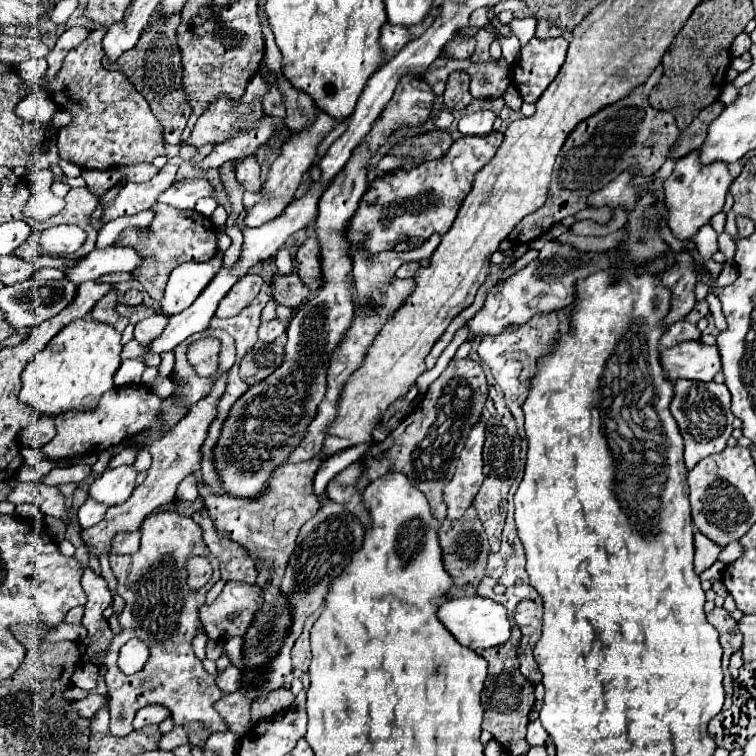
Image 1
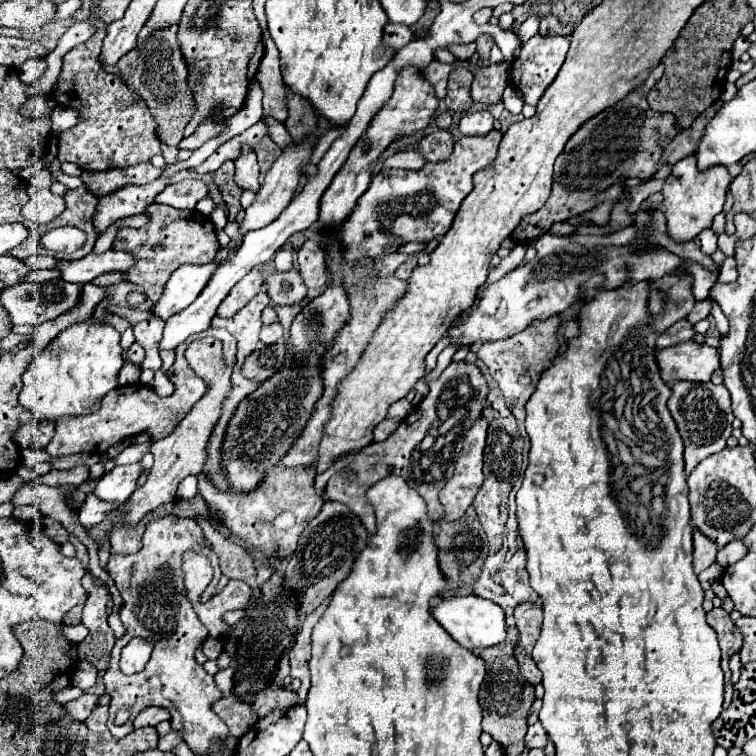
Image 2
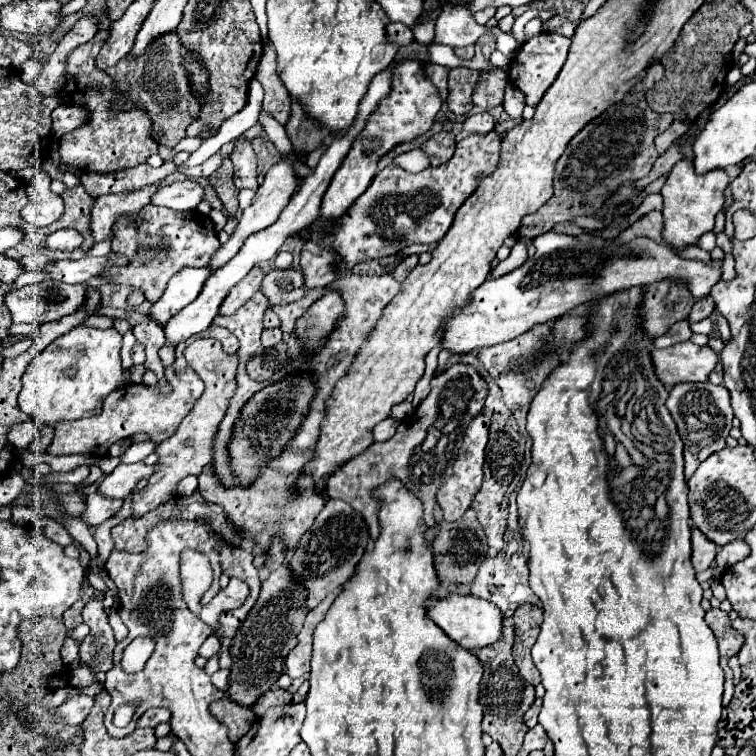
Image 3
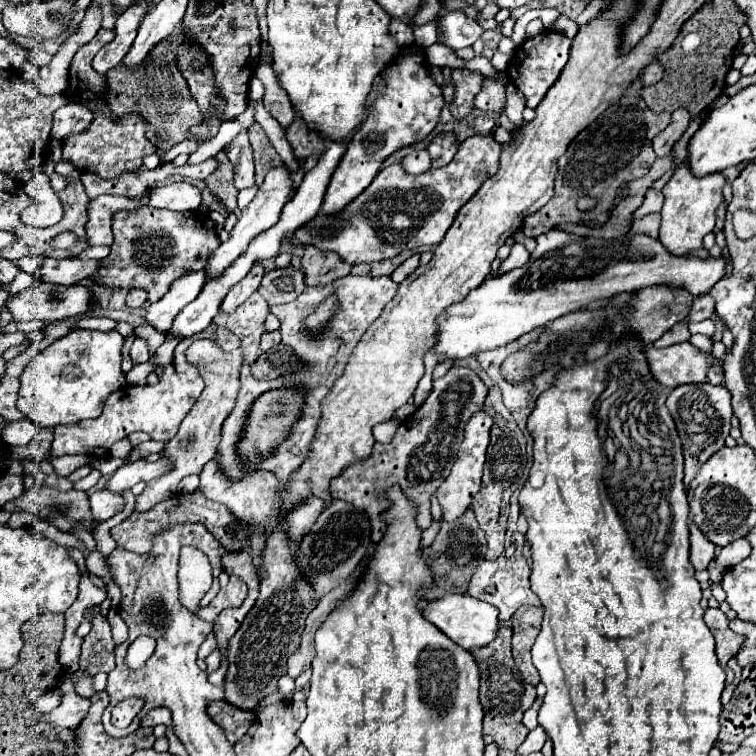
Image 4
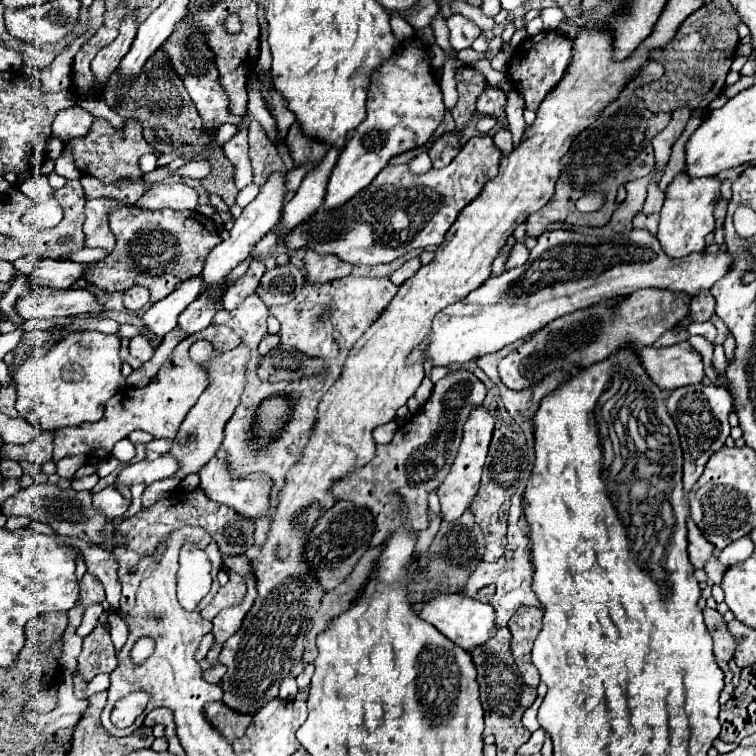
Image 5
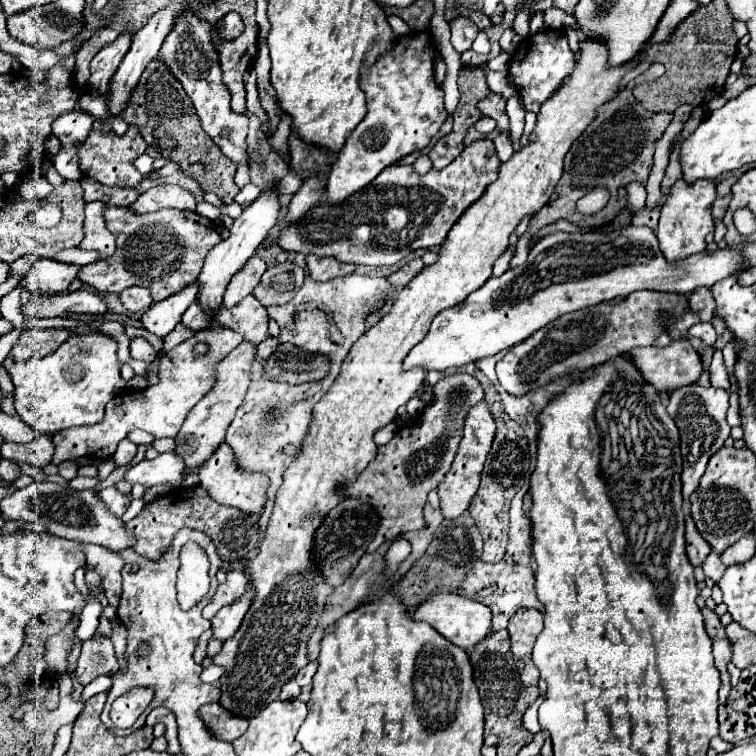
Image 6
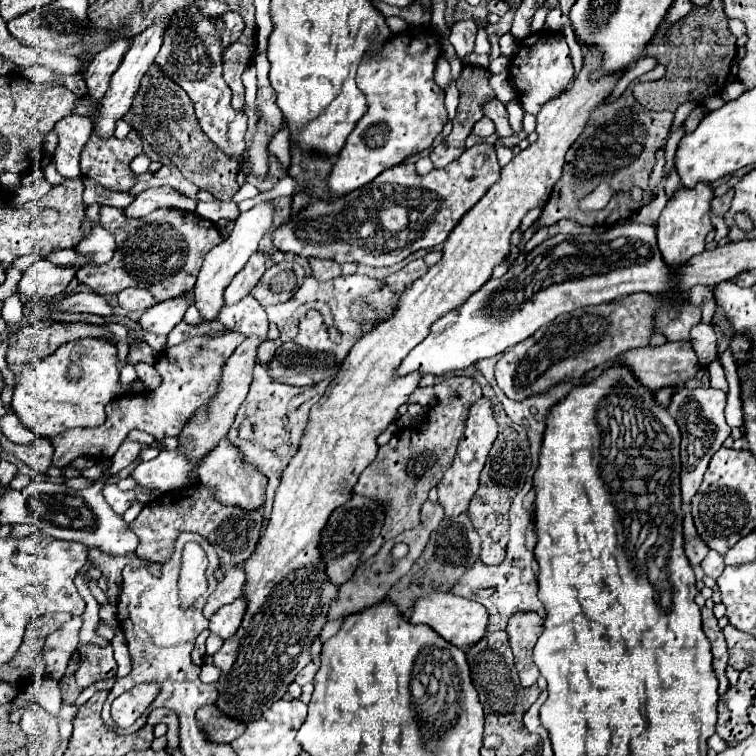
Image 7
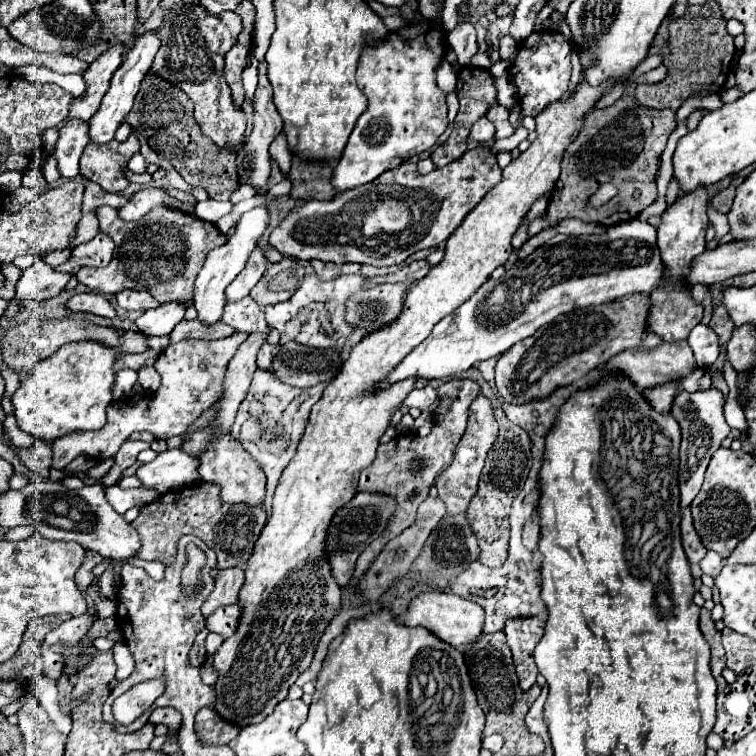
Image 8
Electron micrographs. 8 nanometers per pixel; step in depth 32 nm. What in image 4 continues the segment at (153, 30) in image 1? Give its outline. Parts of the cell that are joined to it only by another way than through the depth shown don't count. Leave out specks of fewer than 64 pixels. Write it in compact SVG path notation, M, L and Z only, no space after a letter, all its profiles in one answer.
M168 38L158 42L150 54L142 60L142 66L138 70L126 70L126 64L120 62L114 66L106 76L110 80L110 98L108 106L114 114L124 116L130 112L136 112L148 120L148 140L162 150L170 150L178 142L192 138L188 134L188 128L200 122L200 110L198 104L194 102L186 78L182 78L182 72L178 70L178 60L176 60L176 48L178 48L178 38Z

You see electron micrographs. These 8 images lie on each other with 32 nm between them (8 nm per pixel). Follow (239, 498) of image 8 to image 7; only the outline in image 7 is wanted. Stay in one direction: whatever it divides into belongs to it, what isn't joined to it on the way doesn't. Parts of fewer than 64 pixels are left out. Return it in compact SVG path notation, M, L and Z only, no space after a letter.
M226 440L218 442L218 446L198 464L198 480L204 486L210 486L218 496L218 502L230 506L242 506L244 510L260 510L264 504L264 490L266 490L266 476L246 464L242 464L240 452Z

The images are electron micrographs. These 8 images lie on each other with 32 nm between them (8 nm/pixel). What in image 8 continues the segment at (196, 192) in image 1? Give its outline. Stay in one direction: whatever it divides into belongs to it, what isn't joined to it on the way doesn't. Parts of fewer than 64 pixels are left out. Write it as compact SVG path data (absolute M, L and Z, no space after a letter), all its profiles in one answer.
M144 188L140 190L138 194L134 194L130 198L130 202L126 206L122 206L118 212L120 212L120 218L124 220L138 220L142 216L146 216L154 206L172 206L172 204L180 204L180 208L184 212L192 212L194 210L194 204L190 202L180 202L178 198L170 196L164 188Z

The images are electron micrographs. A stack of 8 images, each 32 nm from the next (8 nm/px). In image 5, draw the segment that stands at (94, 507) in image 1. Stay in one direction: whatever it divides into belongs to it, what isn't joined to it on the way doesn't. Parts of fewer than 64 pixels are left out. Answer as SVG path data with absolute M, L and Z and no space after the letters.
M104 488L100 492L94 492L92 494L92 502L94 502L94 508L100 514L106 514L108 518L120 516L120 514L124 514L128 510L128 502L114 488Z

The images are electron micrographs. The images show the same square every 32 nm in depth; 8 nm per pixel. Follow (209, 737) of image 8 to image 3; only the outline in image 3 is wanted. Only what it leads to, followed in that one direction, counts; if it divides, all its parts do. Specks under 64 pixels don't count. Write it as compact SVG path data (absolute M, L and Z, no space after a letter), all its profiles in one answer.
M222 698L218 702L210 704L210 712L228 726L228 738L232 742L236 742L238 738L242 738L250 726L254 724L256 716L250 708L246 706L238 706L238 702L230 702L230 698Z

